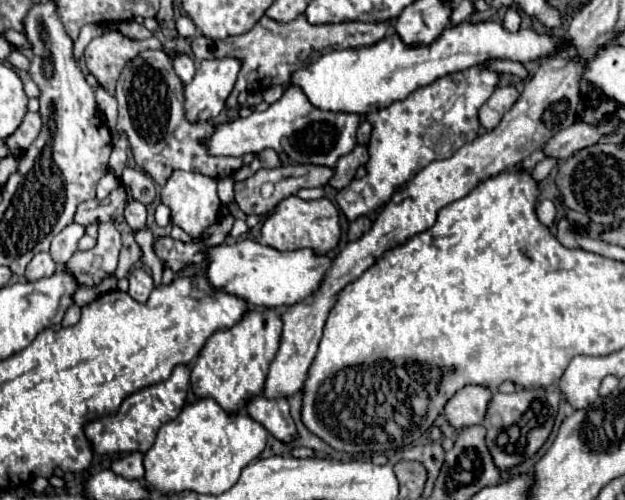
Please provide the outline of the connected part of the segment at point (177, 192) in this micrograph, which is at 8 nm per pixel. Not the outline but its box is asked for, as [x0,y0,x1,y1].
[161,170,221,236]

